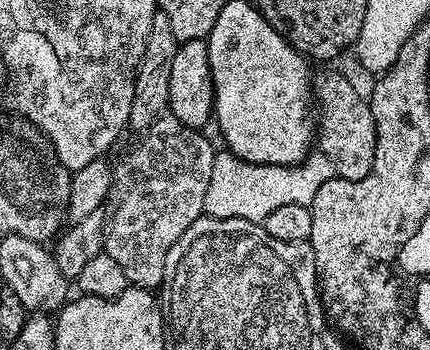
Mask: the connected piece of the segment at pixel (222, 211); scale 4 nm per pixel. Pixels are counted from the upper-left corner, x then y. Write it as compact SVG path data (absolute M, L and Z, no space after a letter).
M222 149L215 154L206 177L206 192L202 202L203 212L216 219L252 219L260 221L279 205L293 203L309 204L314 194L315 184L310 183L310 175L305 166L281 167L267 163L249 163Z

